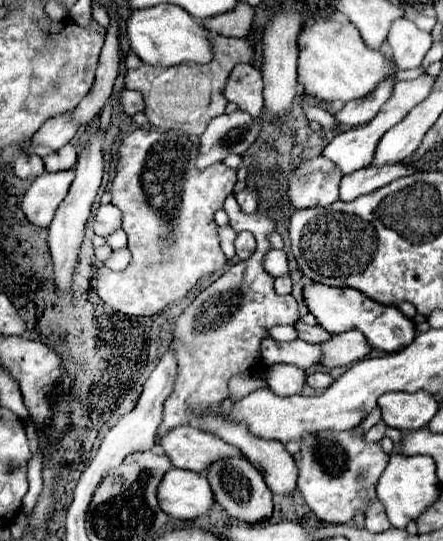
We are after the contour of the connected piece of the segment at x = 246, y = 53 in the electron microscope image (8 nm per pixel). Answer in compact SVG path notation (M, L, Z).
M213 36L209 38L209 42L211 42L211 52L213 52L213 60L209 64L185 62L185 64L177 64L171 68L155 68L149 64L141 64L135 70L127 70L125 88L141 92L143 102L145 102L143 114L153 126L201 136L209 120L225 112L227 100L221 94L221 90L227 82L227 76L235 64L253 60L253 48L249 46L245 38Z

